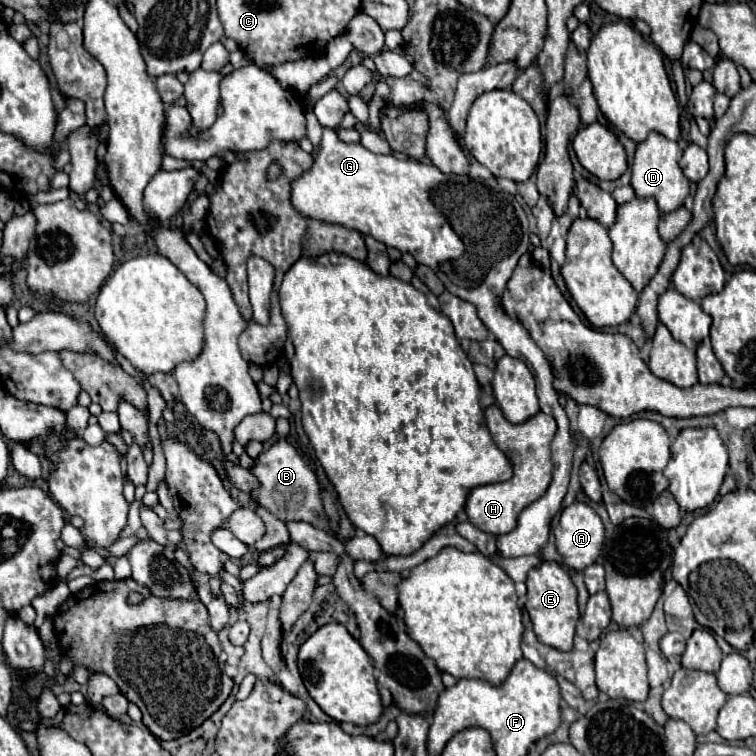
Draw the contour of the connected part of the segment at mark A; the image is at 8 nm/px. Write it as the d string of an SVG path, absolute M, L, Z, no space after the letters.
M574 502L562 510L554 536L564 564L572 570L584 570L600 556L604 526L592 506L586 502Z

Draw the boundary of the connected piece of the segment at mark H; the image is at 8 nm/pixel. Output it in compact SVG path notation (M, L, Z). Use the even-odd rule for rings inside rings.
M492 404L484 410L484 418L496 446L504 454L514 454L514 456L510 456L514 474L506 482L472 488L466 498L466 514L468 514L468 520L476 528L480 528L488 534L500 536L500 534L508 534L510 530L514 530L520 510L524 510L536 498L540 498L552 480L550 442L556 434L556 420L544 412L538 412L522 424L512 424L502 416L502 410L496 404ZM516 454L520 454L520 456L516 456Z

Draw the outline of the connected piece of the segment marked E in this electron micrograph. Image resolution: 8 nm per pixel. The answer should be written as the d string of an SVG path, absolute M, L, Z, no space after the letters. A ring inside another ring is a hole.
M542 562L528 572L528 594L526 594L526 610L530 614L534 632L540 642L548 646L556 646L558 650L570 650L576 620L578 604L576 604L576 586L572 584L568 572L558 562Z

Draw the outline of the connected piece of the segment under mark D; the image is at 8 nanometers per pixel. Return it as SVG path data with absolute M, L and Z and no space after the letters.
M650 132L644 142L638 144L634 162L632 162L632 188L640 198L656 198L660 212L672 212L684 204L684 198L690 190L690 180L682 174L678 160L682 158L682 150L674 140L658 132Z

